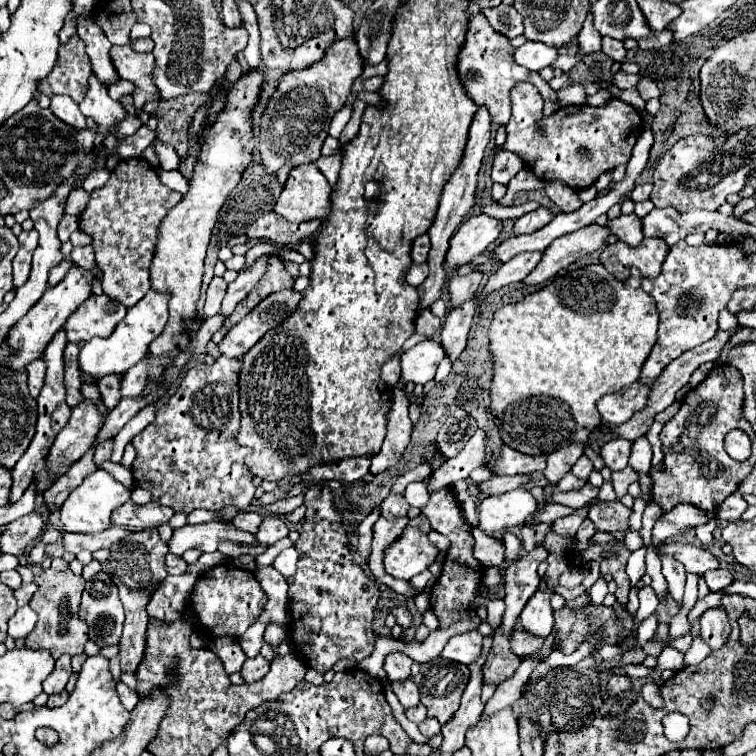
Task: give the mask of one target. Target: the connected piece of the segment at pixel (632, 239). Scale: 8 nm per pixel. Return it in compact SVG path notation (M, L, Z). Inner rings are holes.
M635 214L629 216L617 216L615 220L609 220L605 224L613 236L617 236L619 240L635 246L639 244L639 240L643 240L643 232L639 232L639 218Z

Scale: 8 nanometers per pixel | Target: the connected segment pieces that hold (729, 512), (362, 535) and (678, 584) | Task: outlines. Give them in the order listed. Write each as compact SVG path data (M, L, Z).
M737 490L731 496L727 496L727 500L717 508L717 518L727 520L727 522L735 522L745 512L745 508L747 508L747 502L743 500L741 492Z
M375 506L369 516L365 516L357 528L359 534L359 554L367 560L367 552L371 552L371 538L373 538L373 524L381 516L381 506Z
M665 554L659 556L661 564L663 564L663 576L669 584L669 594L675 598L677 604L683 602L683 588L685 588L685 568L673 560L673 556Z

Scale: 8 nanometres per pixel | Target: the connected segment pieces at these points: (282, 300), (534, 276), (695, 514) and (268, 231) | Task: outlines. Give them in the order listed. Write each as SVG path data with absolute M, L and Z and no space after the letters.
M283 290L267 296L263 302L259 302L257 308L253 308L251 314L247 314L227 332L227 336L217 344L217 350L227 358L241 358L243 352L259 342L267 328L273 328L279 324L279 320L283 320L283 316L291 314L299 300L301 294L293 290Z
M591 224L581 228L579 232L571 232L567 236L557 238L545 252L543 260L537 264L537 268L523 280L527 286L539 286L551 280L559 270L567 268L577 258L591 254L605 246L605 238L609 236L609 230L599 224Z
M677 504L675 508L671 508L669 512L665 512L657 518L657 522L651 530L651 534L653 534L651 544L659 550L667 542L667 538L685 532L687 526L701 526L713 518L715 518L715 512L701 512L693 504Z
M267 212L267 214L259 216L245 230L245 236L247 236L247 240L267 238L273 244L285 246L285 244L295 244L295 242L311 236L311 232L315 232L319 226L321 226L321 220L309 220L309 222L303 222L303 224L291 224L291 222L283 220L281 216L275 216L275 212Z

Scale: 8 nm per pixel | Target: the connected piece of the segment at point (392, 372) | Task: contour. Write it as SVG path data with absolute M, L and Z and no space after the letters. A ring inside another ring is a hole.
M399 352L395 356L391 356L385 364L383 364L383 370L381 370L381 378L387 382L387 384L395 384L399 380Z

